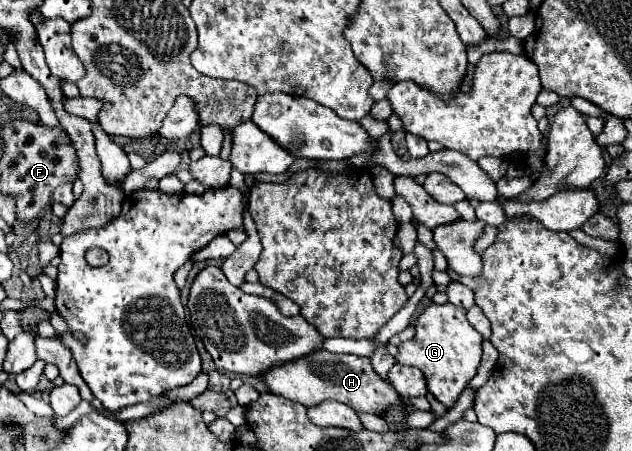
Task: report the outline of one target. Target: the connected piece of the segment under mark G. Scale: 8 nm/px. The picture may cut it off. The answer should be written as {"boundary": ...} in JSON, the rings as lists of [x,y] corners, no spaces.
{"boundary":[[[454,303],[428,305],[416,319],[416,335],[410,345],[398,347],[396,361],[400,365],[418,367],[428,383],[428,391],[436,395],[448,409],[464,391],[466,383],[476,375],[482,355],[482,335],[466,319],[466,309]]]}

